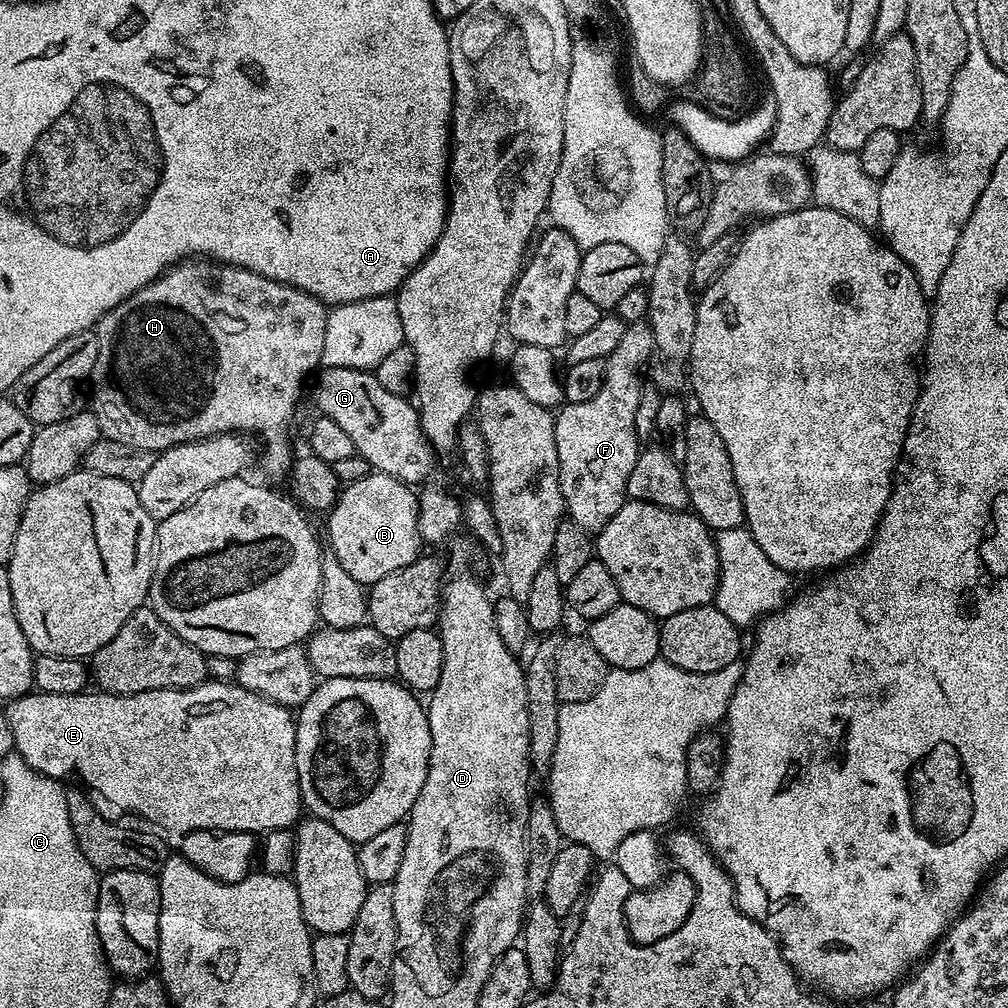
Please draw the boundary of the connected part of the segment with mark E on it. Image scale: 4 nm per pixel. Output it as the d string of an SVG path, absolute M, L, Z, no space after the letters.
M209 679L207 682L194 686L193 688L163 688L162 690L146 690L138 694L130 694L129 696L119 696L113 692L102 692L99 690L85 690L79 692L77 696L74 694L46 694L45 692L31 691L26 696L19 696L18 699L11 701L7 705L8 721L10 722L10 730L12 731L12 743L15 751L23 760L28 763L34 770L38 770L42 775L49 776L55 780L63 781L64 776L72 776L76 772L76 776L84 784L89 784L98 795L104 800L109 800L116 808L125 808L128 812L137 812L140 816L145 816L148 820L153 820L157 824L157 829L163 830L165 833L176 832L183 834L190 831L212 831L214 833L226 832L251 832L253 834L267 834L278 830L279 828L291 829L293 825L301 819L302 801L300 798L300 779L298 778L298 766L296 765L296 721L293 713L285 708L283 704L276 704L272 700L268 700L264 696L254 694L250 690L240 687L235 682L225 682L222 680Z

